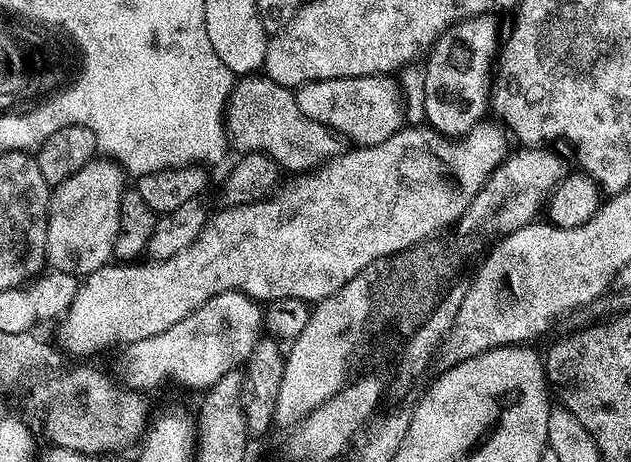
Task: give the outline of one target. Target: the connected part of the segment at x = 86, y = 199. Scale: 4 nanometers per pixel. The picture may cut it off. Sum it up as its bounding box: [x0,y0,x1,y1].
[47,158,125,277]

